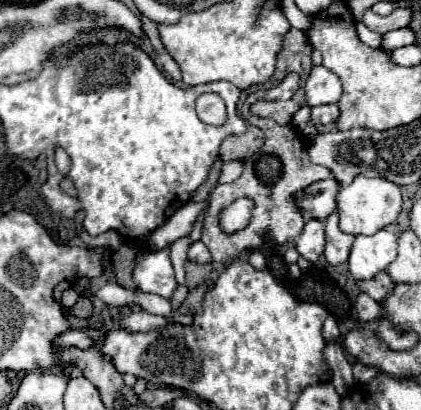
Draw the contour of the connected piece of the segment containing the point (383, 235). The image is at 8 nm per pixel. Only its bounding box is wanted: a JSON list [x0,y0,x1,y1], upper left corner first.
[348,230,398,280]

